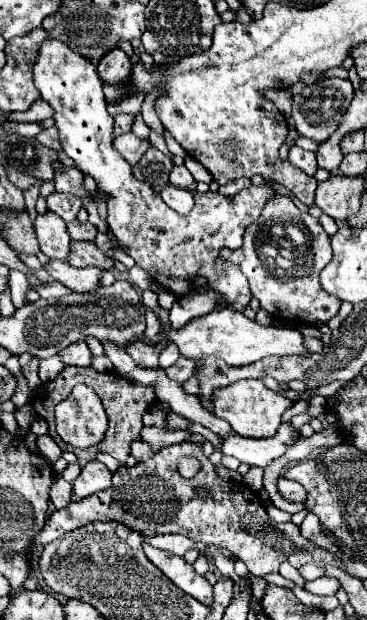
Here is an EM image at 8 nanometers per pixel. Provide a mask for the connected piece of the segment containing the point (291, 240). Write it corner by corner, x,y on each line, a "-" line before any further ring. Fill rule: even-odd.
275,195
265,207
261,217
251,223
243,235
243,245
237,251
221,249
219,253
219,267
223,263
235,263
241,267
243,275
249,279
251,295
259,299
261,309
269,311
271,317
281,319
281,321
291,321
291,323
327,323
337,311
339,311
339,299
329,297
325,291
321,291
319,285
319,273
321,269
331,261
333,251
331,251
331,239
321,227
317,219
313,219
309,213
299,211
299,207
287,197
287,195

